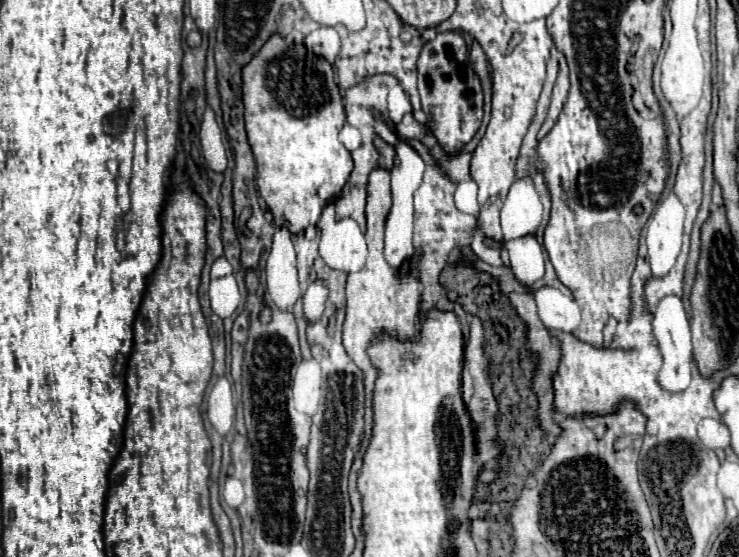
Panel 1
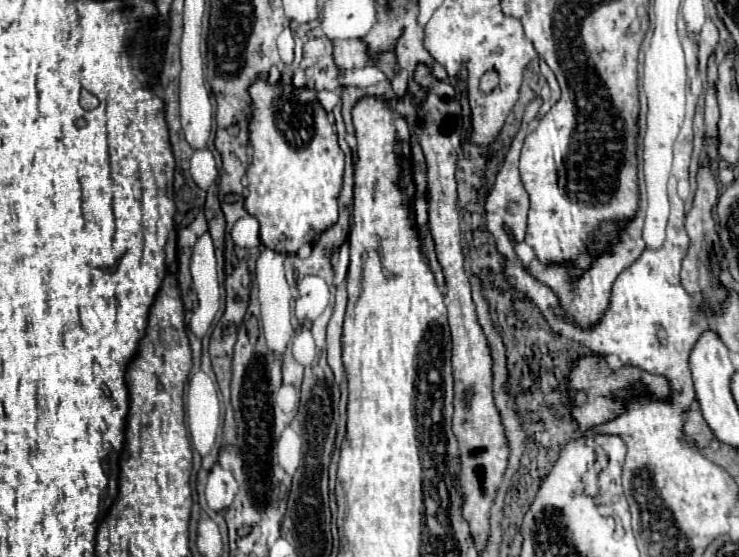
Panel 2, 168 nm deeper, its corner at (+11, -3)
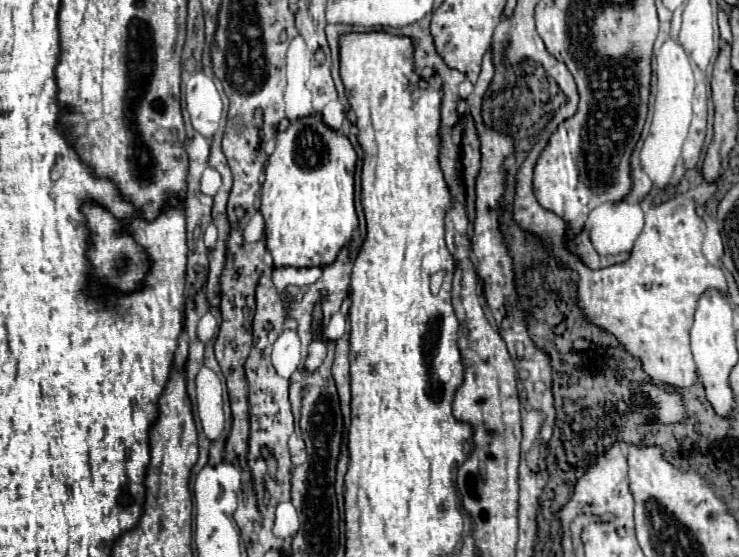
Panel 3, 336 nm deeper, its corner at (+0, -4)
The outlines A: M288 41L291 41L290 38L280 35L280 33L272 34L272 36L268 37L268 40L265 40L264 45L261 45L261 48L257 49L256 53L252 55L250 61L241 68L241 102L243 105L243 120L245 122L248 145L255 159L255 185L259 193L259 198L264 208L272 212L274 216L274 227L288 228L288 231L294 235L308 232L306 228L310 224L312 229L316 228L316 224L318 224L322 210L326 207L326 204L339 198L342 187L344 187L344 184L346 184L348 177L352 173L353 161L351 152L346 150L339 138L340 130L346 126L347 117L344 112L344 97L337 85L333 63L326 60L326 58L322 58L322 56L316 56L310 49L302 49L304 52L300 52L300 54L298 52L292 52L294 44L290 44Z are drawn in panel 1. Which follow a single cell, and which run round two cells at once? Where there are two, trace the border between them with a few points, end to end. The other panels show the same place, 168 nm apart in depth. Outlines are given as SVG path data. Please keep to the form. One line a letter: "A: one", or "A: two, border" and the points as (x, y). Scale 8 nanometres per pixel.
A: one

